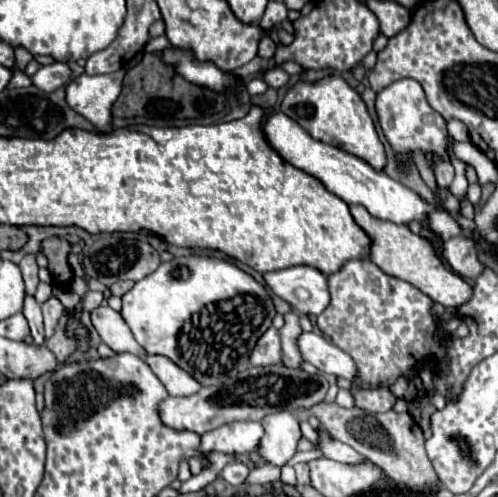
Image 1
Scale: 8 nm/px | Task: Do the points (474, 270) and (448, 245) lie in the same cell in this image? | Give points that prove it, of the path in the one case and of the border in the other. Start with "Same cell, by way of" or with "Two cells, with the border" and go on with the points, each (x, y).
Same cell, by way of (463, 268)

